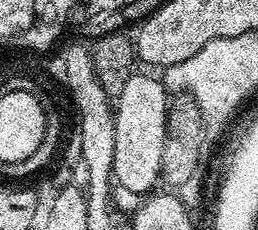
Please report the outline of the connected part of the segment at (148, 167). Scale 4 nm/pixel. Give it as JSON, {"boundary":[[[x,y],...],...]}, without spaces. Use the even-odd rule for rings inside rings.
{"boundary":[[[131,73],[120,92],[114,110],[116,152],[114,153],[114,177],[126,190],[146,196],[155,189],[158,177],[163,177],[161,156],[164,154],[166,120],[168,117],[167,87],[150,74]]]}

